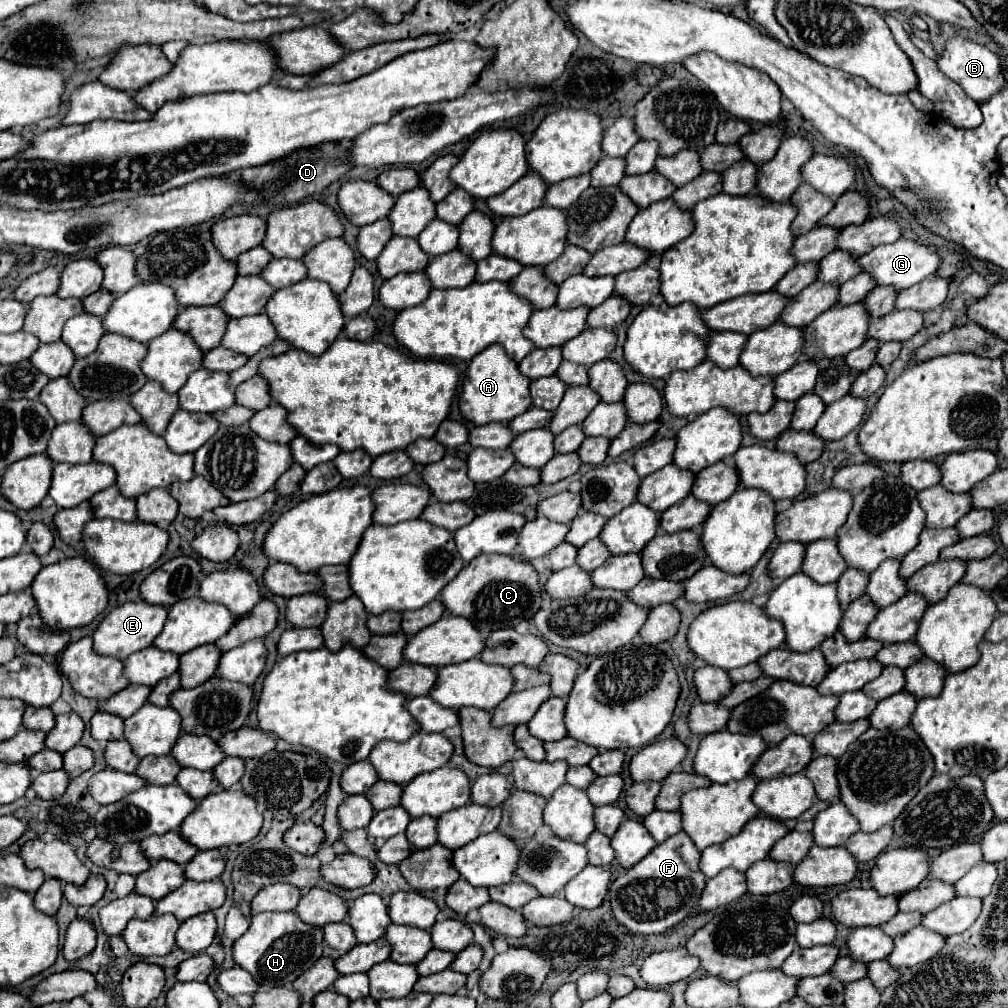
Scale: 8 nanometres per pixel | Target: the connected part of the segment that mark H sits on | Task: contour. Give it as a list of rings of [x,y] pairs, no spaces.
[[[295,911],[257,913],[249,931],[235,941],[233,959],[237,965],[247,969],[255,981],[259,981],[261,989],[273,989],[281,985],[291,987],[301,973],[311,969],[311,965],[321,959],[323,947],[323,929],[301,921]]]

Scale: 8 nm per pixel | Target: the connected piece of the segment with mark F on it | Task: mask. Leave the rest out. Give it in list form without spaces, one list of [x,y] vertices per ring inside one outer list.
[[[685,831],[657,845],[647,857],[643,857],[637,865],[627,869],[611,883],[609,897],[615,919],[633,933],[643,935],[663,933],[669,927],[679,925],[699,909],[699,897],[707,881],[699,869],[699,859],[701,851]]]

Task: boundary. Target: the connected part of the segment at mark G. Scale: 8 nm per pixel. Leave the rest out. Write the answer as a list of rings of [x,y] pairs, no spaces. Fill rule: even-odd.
[[[899,239],[891,245],[875,247],[873,251],[859,257],[859,263],[861,263],[863,271],[871,273],[877,279],[879,285],[895,285],[897,289],[907,289],[907,287],[913,287],[913,285],[921,283],[923,279],[935,275],[939,263],[941,263],[941,257],[929,245],[917,243],[911,239]]]

